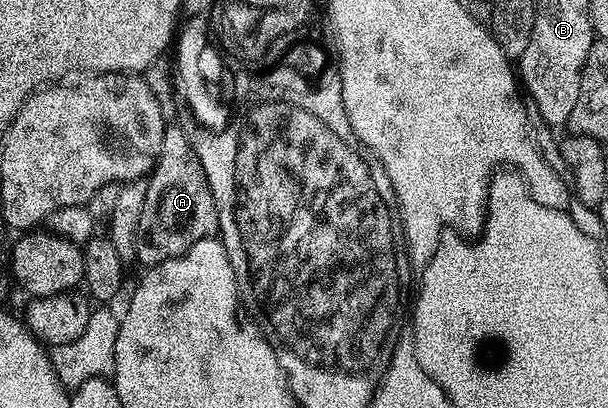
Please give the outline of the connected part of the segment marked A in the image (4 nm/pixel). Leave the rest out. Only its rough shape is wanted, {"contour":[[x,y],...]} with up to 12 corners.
{"contour":[[165,127],[136,261],[178,258],[219,230],[186,127]]}

